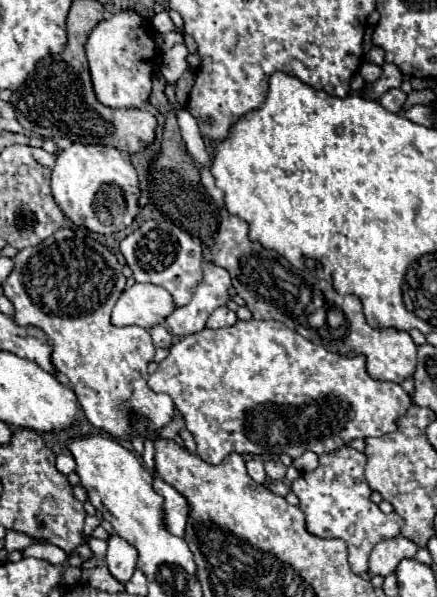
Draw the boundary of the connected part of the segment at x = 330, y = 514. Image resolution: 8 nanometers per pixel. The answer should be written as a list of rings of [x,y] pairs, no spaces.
[[[344,446],[332,454],[322,454],[314,472],[304,472],[292,482],[292,492],[300,498],[300,510],[306,514],[306,528],[320,538],[340,538],[348,544],[350,568],[356,574],[368,572],[368,556],[372,548],[386,538],[400,534],[404,520],[398,514],[384,514],[370,502],[370,488],[364,478],[366,458],[362,452]]]

